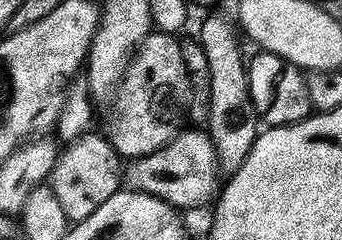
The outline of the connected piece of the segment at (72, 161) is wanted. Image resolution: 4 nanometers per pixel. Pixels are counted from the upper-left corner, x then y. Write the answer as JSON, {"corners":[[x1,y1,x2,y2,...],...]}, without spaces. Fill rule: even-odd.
{"corners":[[96,132,85,133,79,139,68,142,60,150,57,165,51,174,51,184,57,193,60,206,68,220,76,223,87,219,95,207,107,203,111,195,122,188,121,165,123,159,113,150,113,145,104,137,96,137]]}

